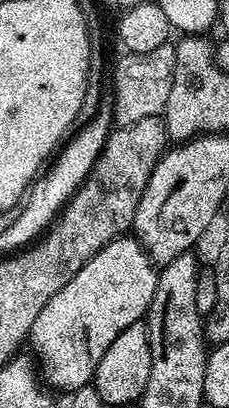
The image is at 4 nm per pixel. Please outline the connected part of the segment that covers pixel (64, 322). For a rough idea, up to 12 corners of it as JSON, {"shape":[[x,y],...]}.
{"shape":[[113,238],[36,316],[49,385],[93,379],[96,354],[143,321],[158,270]]}

